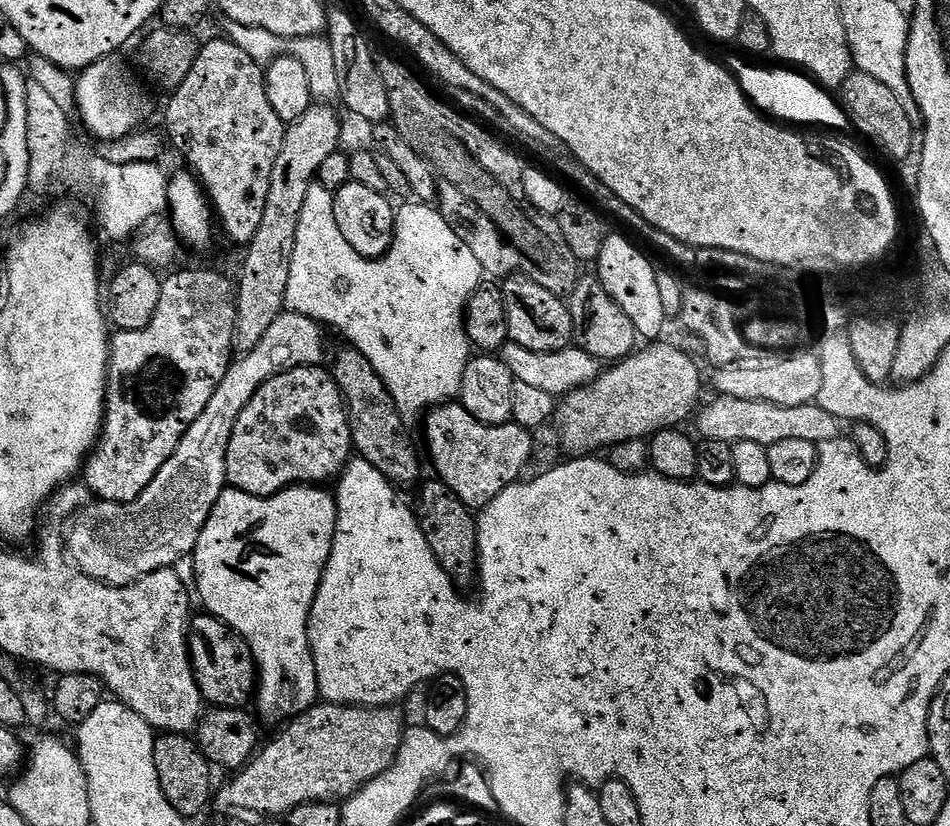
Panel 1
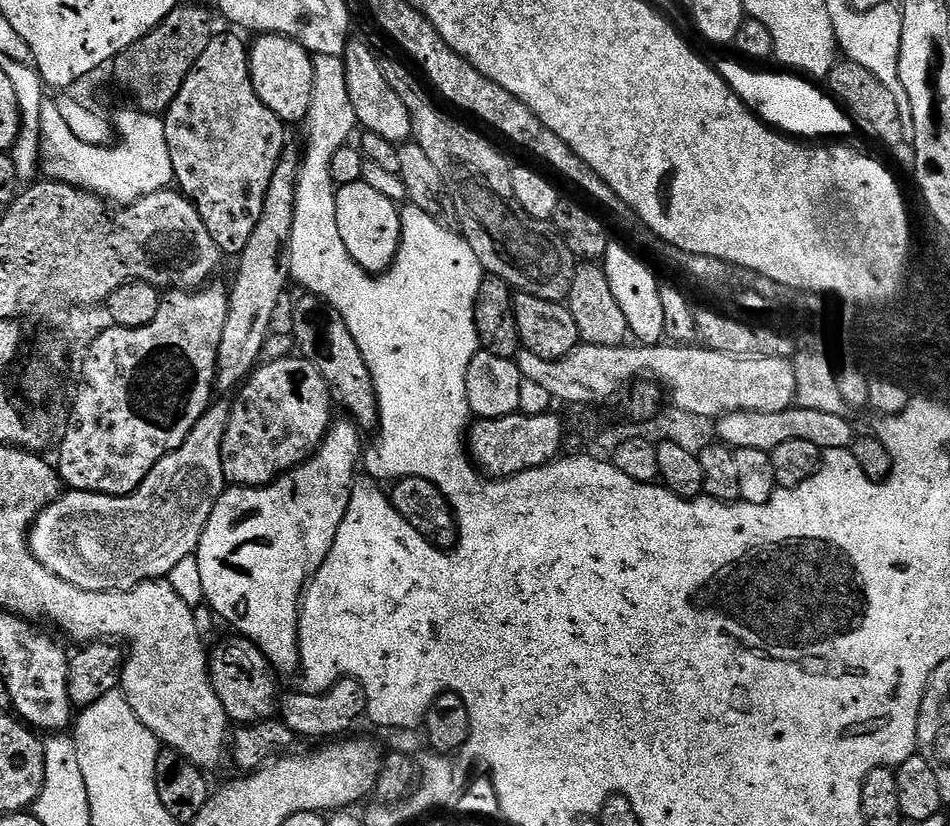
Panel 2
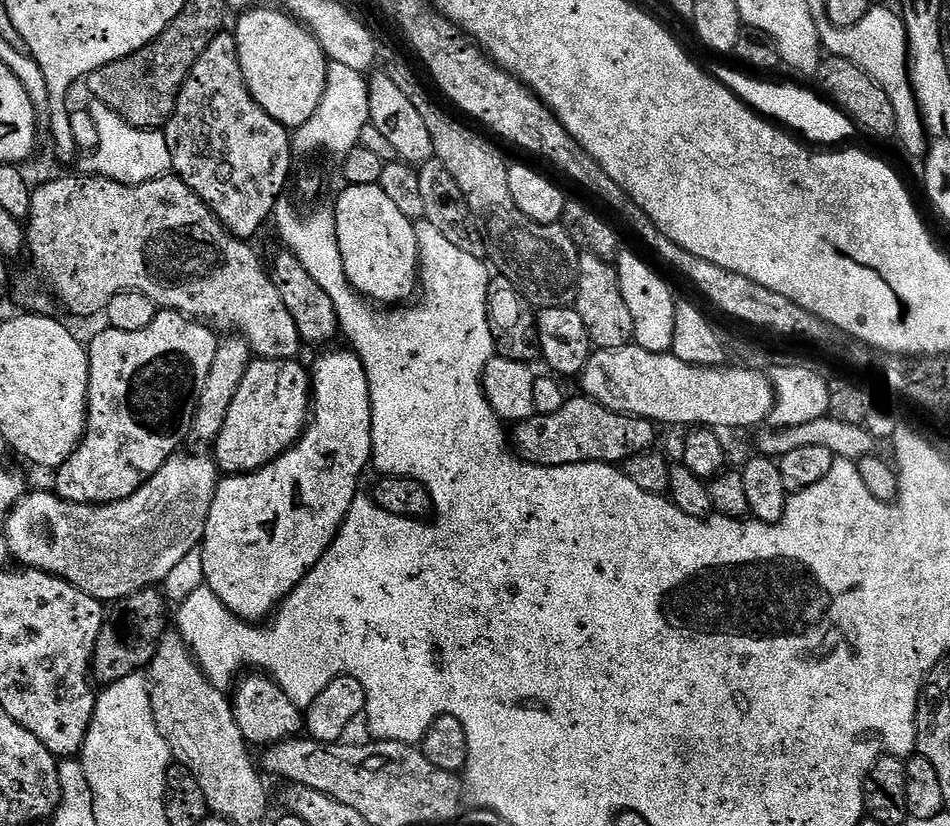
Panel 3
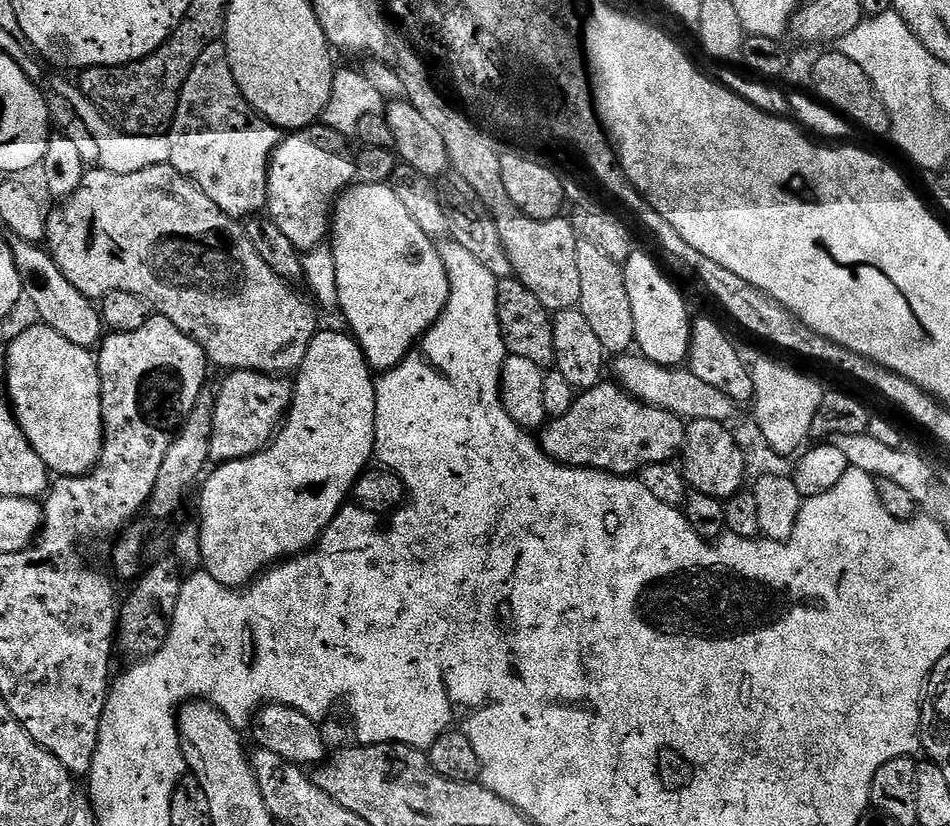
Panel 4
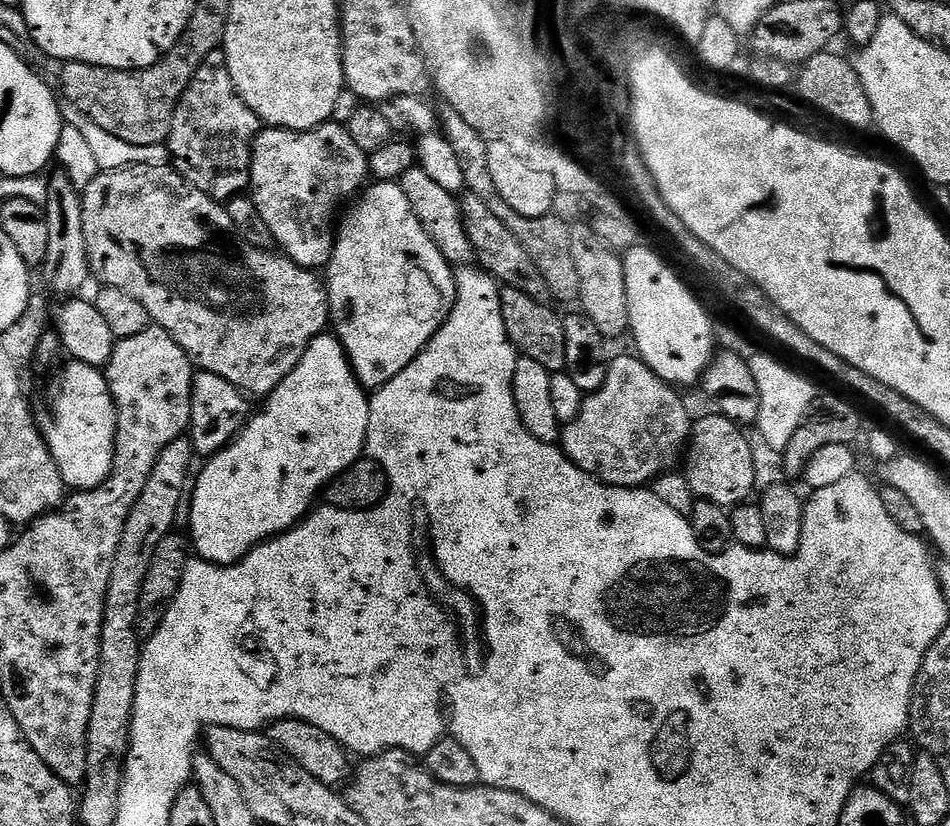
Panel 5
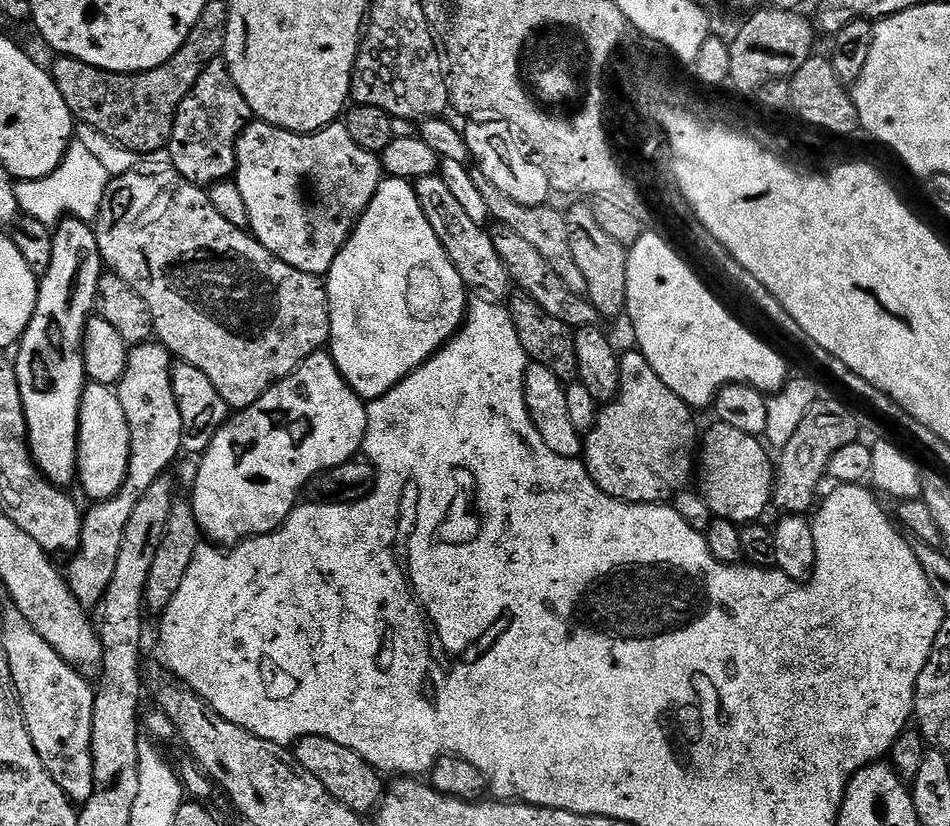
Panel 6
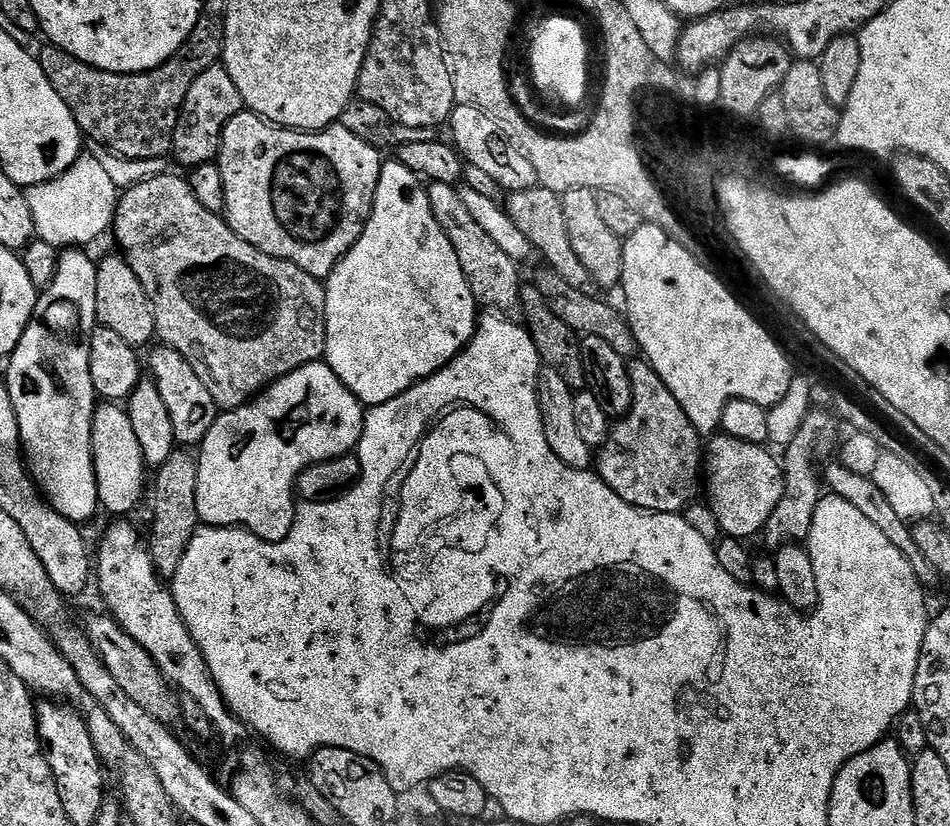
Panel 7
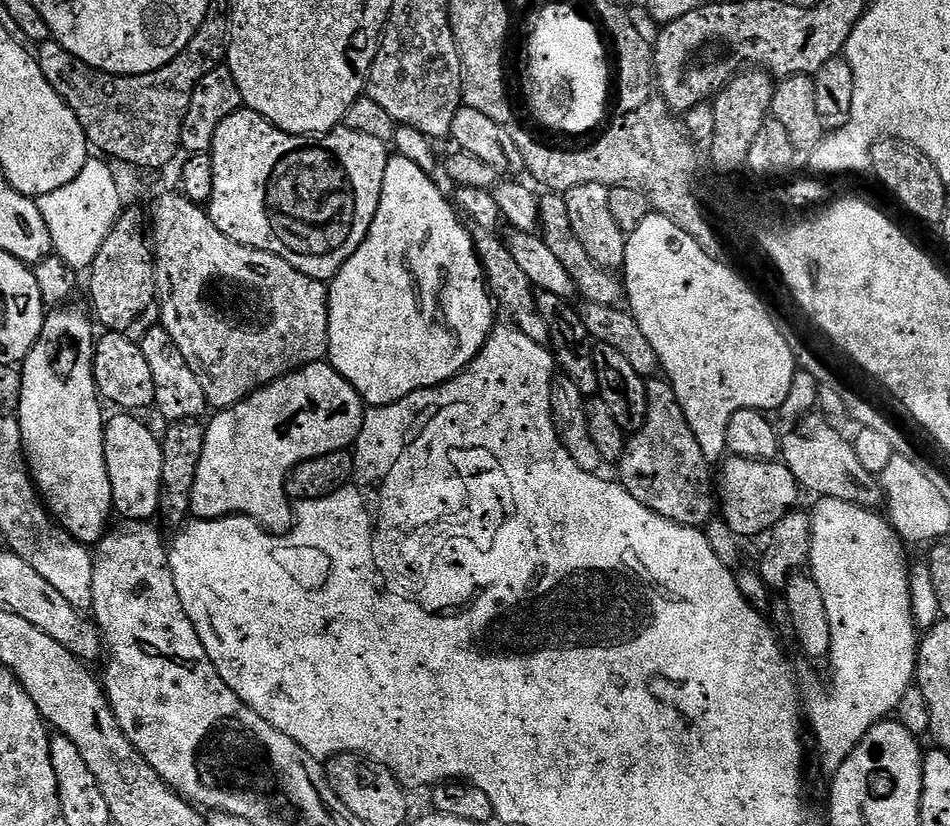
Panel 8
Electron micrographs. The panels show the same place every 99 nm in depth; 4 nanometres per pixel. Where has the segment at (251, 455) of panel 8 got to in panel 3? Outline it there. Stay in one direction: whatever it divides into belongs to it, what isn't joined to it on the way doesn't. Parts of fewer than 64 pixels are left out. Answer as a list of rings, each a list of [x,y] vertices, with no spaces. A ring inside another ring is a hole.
[[[355,351],[348,352],[328,352],[325,356],[320,356],[316,360],[316,365],[311,365],[310,379],[312,382],[312,395],[310,397],[310,419],[301,433],[295,445],[283,452],[274,462],[270,462],[266,467],[259,468],[256,472],[243,472],[240,476],[225,475],[217,483],[214,502],[210,506],[210,518],[206,518],[206,530],[204,538],[199,547],[202,558],[202,566],[205,567],[204,583],[219,600],[226,605],[235,616],[242,620],[253,622],[261,621],[264,614],[269,615],[275,606],[296,588],[298,582],[304,575],[312,569],[319,560],[328,553],[328,547],[332,540],[339,534],[340,528],[348,520],[348,511],[358,494],[356,488],[360,484],[360,475],[364,472],[364,467],[369,467],[372,458],[372,403],[370,402],[370,390],[368,389],[368,379],[360,359],[356,357]]]

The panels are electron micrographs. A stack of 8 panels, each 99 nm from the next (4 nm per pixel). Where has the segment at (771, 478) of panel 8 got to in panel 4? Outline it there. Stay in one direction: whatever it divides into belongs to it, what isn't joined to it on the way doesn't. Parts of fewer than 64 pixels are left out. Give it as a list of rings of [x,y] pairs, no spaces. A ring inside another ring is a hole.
[[[696,419],[685,425],[684,447],[681,449],[680,469],[689,487],[696,492],[725,500],[741,491],[746,480],[742,452],[733,431],[721,420]]]

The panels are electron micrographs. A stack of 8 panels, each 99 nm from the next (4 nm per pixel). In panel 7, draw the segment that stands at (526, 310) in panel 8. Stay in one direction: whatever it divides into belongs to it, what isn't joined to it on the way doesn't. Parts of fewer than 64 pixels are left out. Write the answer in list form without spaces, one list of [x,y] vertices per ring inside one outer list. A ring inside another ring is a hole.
[[[446,182],[429,183],[427,189],[430,198],[430,210],[434,210],[434,218],[438,218],[438,226],[442,226],[446,238],[450,238],[450,242],[458,254],[458,262],[462,262],[462,274],[466,274],[468,285],[474,294],[477,305],[481,309],[497,312],[499,316],[505,316],[508,320],[523,321],[524,307],[520,297],[522,287],[522,279],[520,280],[521,265],[515,264],[478,227],[478,222],[474,222],[470,210],[466,210],[466,205],[460,197],[460,188],[457,185],[447,184]]]

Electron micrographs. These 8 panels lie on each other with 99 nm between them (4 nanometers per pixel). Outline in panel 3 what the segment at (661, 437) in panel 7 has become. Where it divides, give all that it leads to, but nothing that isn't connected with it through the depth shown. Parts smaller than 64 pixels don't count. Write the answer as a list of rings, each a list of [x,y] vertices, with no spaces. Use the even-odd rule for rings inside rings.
[[[583,394],[565,399],[562,410],[554,410],[554,414],[545,416],[531,416],[529,420],[521,420],[511,429],[510,444],[521,460],[553,468],[554,466],[570,466],[571,464],[611,464],[623,465],[628,457],[639,452],[649,451],[656,440],[657,425],[651,420],[644,420],[641,416],[627,416],[614,410],[606,410],[598,402],[588,399]]]

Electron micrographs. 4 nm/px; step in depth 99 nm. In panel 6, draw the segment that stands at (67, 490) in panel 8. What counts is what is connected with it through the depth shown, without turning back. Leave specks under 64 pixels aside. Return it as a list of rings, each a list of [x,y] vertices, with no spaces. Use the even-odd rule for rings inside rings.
[[[73,218],[61,219],[52,233],[54,254],[50,258],[50,270],[39,277],[40,289],[38,302],[34,306],[34,318],[30,318],[30,326],[26,326],[24,335],[15,349],[14,367],[18,378],[18,390],[22,398],[22,406],[26,414],[28,427],[28,449],[32,452],[32,460],[37,472],[57,486],[68,486],[77,479],[76,475],[76,434],[80,422],[80,403],[84,397],[86,377],[84,375],[84,351],[82,343],[84,327],[88,317],[93,315],[98,294],[98,282],[105,275],[104,259],[100,257],[98,242],[93,225],[86,220]]]

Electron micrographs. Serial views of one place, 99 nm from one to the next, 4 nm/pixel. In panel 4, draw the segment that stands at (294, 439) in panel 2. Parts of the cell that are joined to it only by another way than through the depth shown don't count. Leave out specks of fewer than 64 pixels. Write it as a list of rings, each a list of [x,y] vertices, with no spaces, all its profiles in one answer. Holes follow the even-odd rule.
[[[233,372],[220,384],[220,393],[215,393],[212,405],[212,437],[210,438],[210,457],[217,465],[228,464],[232,460],[250,458],[272,443],[285,419],[288,405],[292,402],[292,384],[280,376],[267,376],[265,372]]]

